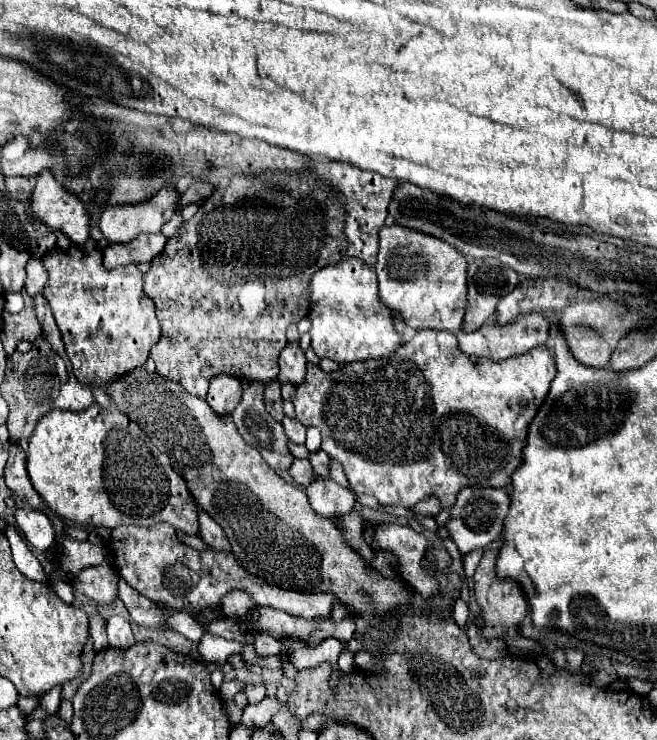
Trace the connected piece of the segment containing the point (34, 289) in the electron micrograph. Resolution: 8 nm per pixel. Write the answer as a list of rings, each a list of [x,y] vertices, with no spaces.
[[[31,259],[27,263],[27,281],[25,281],[25,291],[29,297],[35,297],[39,291],[43,291],[49,275],[43,269],[41,259]]]

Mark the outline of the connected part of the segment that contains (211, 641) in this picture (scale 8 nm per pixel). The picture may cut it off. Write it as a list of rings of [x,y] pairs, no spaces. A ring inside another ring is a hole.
[[[205,633],[199,641],[199,655],[205,663],[213,663],[213,665],[223,665],[229,661],[231,655],[241,653],[243,645],[239,641],[227,641],[223,637]]]

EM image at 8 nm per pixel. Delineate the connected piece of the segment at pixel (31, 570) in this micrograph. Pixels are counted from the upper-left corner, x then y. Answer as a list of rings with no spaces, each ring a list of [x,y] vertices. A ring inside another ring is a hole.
[[[7,527],[5,531],[5,537],[11,545],[11,551],[13,551],[13,559],[15,559],[15,565],[17,569],[29,577],[31,581],[37,581],[37,583],[47,583],[47,575],[41,567],[41,563],[35,559],[35,555],[31,553],[31,549],[25,545],[25,541],[21,539],[21,535],[17,533],[15,527]]]

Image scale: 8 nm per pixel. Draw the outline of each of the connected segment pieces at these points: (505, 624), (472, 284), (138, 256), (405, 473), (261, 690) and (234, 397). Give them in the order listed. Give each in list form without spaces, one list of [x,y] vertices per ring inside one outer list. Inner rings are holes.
[[[493,541],[489,545],[489,549],[485,551],[479,567],[477,567],[477,573],[475,573],[475,599],[477,599],[477,605],[481,609],[481,619],[483,619],[483,625],[479,629],[479,635],[485,637],[485,639],[503,639],[507,643],[507,647],[512,654],[533,654],[539,655],[541,653],[541,647],[531,638],[525,638],[519,635],[519,623],[525,619],[527,615],[527,601],[525,601],[525,595],[523,591],[517,587],[517,583],[513,581],[499,581],[495,577],[495,559],[497,559],[497,553],[499,553],[499,541]]]
[[[499,259],[473,261],[467,267],[467,313],[461,331],[477,331],[495,313],[501,295],[517,285],[517,273]]]
[[[157,233],[157,235],[139,235],[131,243],[107,245],[103,249],[103,265],[107,269],[115,269],[115,267],[131,265],[131,263],[137,263],[137,265],[147,263],[163,251],[165,243],[167,239],[161,233]]]
[[[425,329],[425,331],[419,331],[411,341],[403,343],[397,351],[393,351],[391,355],[381,357],[381,359],[367,359],[361,363],[351,363],[351,365],[345,365],[341,371],[333,371],[333,373],[323,373],[317,365],[309,365],[307,375],[305,375],[305,383],[295,387],[297,391],[293,397],[293,405],[295,405],[297,421],[301,425],[305,425],[305,427],[313,425],[321,431],[321,437],[323,437],[321,449],[329,457],[335,457],[343,465],[343,471],[345,471],[351,487],[357,493],[371,495],[381,505],[401,505],[401,507],[413,507],[415,503],[419,503],[421,499],[425,499],[427,495],[433,493],[443,501],[451,501],[451,507],[453,507],[455,497],[457,497],[461,487],[507,487],[511,483],[509,475],[521,463],[521,449],[523,449],[523,443],[527,437],[527,427],[529,427],[531,419],[535,417],[537,409],[541,407],[541,403],[545,401],[553,377],[555,377],[555,357],[543,345],[531,349],[525,355],[495,363],[489,359],[463,355],[457,347],[455,335],[451,335],[447,331]]]
[[[249,685],[247,689],[247,703],[259,703],[265,697],[265,685]]]
[[[215,375],[215,379],[211,379],[211,387],[205,401],[215,409],[215,415],[233,415],[241,397],[241,381],[231,375]]]

